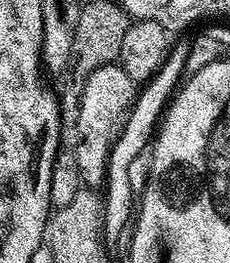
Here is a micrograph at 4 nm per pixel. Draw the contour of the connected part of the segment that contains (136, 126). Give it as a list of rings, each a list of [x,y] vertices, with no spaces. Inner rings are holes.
[[[173,44],[171,46],[168,62],[158,70],[156,76],[151,81],[147,82],[139,90],[136,103],[132,107],[132,114],[129,115],[128,122],[124,128],[124,134],[120,136],[115,149],[112,150],[112,157],[108,160],[108,179],[106,182],[108,193],[106,192],[106,200],[104,202],[105,246],[113,247],[112,245],[118,244],[120,236],[124,233],[124,228],[126,228],[125,233],[129,228],[130,218],[134,213],[134,197],[132,201],[132,181],[128,178],[128,172],[132,169],[132,160],[143,151],[144,140],[148,136],[148,140],[153,136],[154,130],[158,125],[158,118],[161,116],[170,94],[177,88],[178,82],[181,80],[182,74],[184,73],[184,60],[186,59],[188,50],[189,46],[187,44]]]

